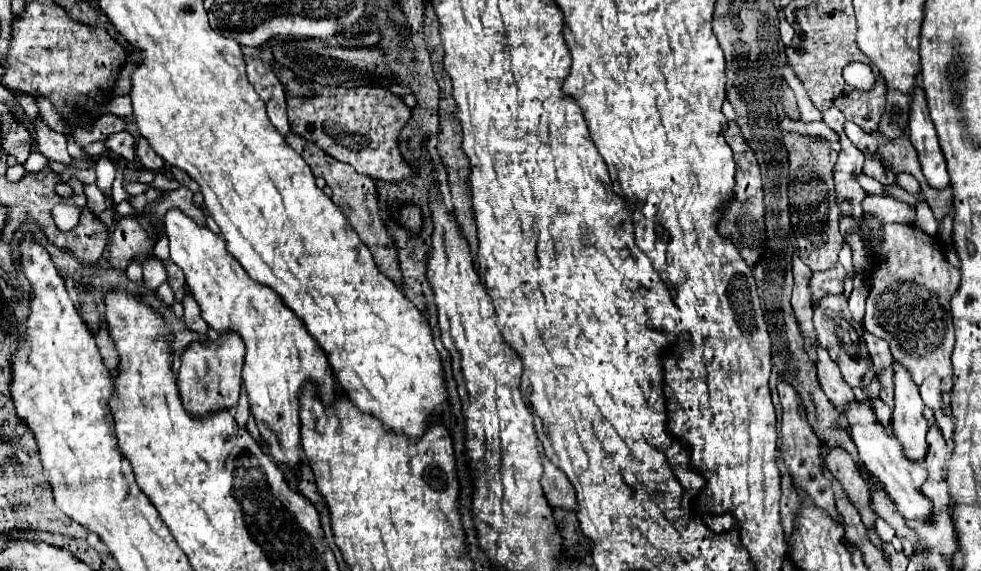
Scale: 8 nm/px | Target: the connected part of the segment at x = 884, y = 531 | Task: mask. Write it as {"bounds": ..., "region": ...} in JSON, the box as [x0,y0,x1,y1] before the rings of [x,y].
{"bounds":[875,518,895,544],"region":[[[877,518],[877,522],[875,522],[875,528],[877,528],[877,534],[881,536],[881,540],[885,542],[885,544],[889,544],[891,540],[893,540],[893,536],[895,536],[895,530],[885,522],[885,520],[881,520],[881,518]]]}

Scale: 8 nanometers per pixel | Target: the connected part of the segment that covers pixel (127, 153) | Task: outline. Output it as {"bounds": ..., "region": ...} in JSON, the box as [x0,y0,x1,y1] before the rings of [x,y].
{"bounds":[105,132,135,162],"region":[[[117,132],[117,134],[107,136],[105,146],[109,152],[117,154],[119,158],[123,158],[127,162],[135,160],[135,138],[129,132]]]}

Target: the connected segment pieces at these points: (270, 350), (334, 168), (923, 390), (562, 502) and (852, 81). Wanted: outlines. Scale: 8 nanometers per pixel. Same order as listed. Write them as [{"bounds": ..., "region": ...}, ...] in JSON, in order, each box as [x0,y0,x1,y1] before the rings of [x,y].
[{"bounds":[163,208,335,480],"region":[[[177,208],[167,210],[163,224],[165,224],[165,232],[171,246],[171,260],[183,270],[185,282],[201,308],[203,320],[217,332],[235,330],[243,338],[245,348],[247,348],[245,364],[243,364],[243,384],[249,394],[251,412],[255,416],[261,436],[271,448],[275,462],[283,468],[287,480],[291,480],[289,472],[293,472],[299,466],[299,400],[297,398],[299,398],[301,386],[307,380],[313,380],[317,384],[317,394],[321,396],[323,402],[331,402],[335,396],[335,382],[333,382],[333,372],[329,368],[327,356],[321,350],[321,346],[315,342],[315,338],[307,334],[303,320],[293,310],[289,310],[289,306],[285,306],[283,298],[273,288],[261,282],[255,282],[245,272],[245,268],[227,252],[225,240],[219,234],[211,232],[207,226],[197,224],[195,220],[191,220],[185,212]]]},{"bounds":[285,132,401,280],"region":[[[289,132],[289,136],[285,138],[287,144],[303,156],[303,160],[309,164],[309,168],[313,170],[315,176],[323,176],[327,186],[333,190],[333,202],[341,208],[343,216],[349,220],[349,224],[353,226],[353,230],[359,234],[361,242],[371,250],[373,260],[377,264],[377,268],[391,280],[401,280],[401,272],[397,268],[397,252],[395,246],[391,242],[391,236],[387,234],[385,226],[383,226],[383,216],[379,214],[379,202],[377,202],[377,194],[375,194],[375,180],[365,176],[365,174],[357,174],[353,170],[353,166],[343,164],[339,160],[329,158],[327,154],[323,154],[317,146],[313,146],[311,142],[305,142],[305,138]]]},{"bounds":[919,378,941,410],"region":[[[927,378],[921,386],[919,386],[919,394],[925,402],[925,406],[937,410],[937,406],[941,406],[941,378]]]},{"bounds":[541,456,577,512],"region":[[[543,456],[543,468],[545,468],[545,474],[541,478],[541,486],[545,490],[545,496],[551,508],[577,512],[575,488],[571,486],[567,476],[557,466],[553,466],[545,456]]]},{"bounds":[843,62,875,90],"region":[[[863,62],[847,64],[843,68],[843,78],[851,88],[857,88],[857,90],[873,90],[875,86],[875,74]]]}]

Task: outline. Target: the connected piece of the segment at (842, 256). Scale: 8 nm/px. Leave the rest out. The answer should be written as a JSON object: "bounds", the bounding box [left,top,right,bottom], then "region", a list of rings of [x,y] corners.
{"bounds":[839,244,857,278],"region":[[[845,244],[843,248],[841,248],[841,252],[839,252],[839,262],[843,264],[843,268],[847,270],[847,274],[853,278],[857,272],[855,272],[855,266],[853,266],[853,262],[851,262],[851,248]]]}

